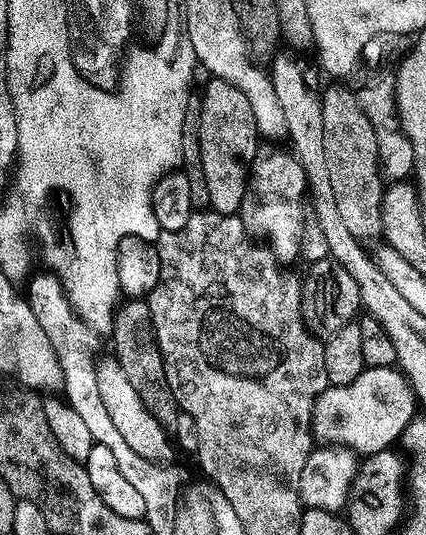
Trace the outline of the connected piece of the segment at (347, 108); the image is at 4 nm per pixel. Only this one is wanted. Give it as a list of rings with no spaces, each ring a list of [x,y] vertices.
[[[331,83],[321,93],[326,165],[331,165],[329,197],[337,201],[338,214],[353,235],[360,239],[378,238],[381,227],[381,203],[385,183],[380,177],[377,139],[365,113],[358,106],[356,94],[343,83]]]

